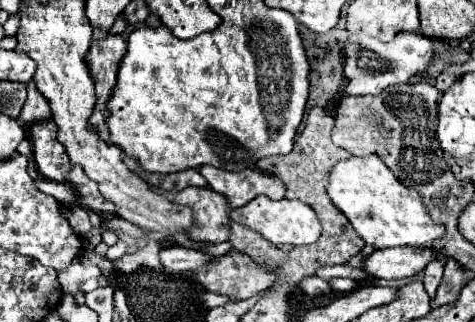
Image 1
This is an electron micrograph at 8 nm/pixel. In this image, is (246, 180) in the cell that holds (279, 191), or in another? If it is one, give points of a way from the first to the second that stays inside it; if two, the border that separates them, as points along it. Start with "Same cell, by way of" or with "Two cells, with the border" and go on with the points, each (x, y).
Same cell, by way of (263, 180)

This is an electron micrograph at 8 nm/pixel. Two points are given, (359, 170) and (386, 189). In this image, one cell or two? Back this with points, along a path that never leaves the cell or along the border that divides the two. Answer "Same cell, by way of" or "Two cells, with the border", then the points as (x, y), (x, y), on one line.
Same cell, by way of (373, 175)

